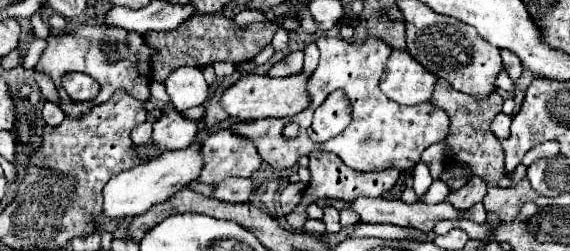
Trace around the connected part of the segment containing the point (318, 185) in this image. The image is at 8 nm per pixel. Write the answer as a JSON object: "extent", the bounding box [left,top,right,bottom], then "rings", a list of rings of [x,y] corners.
{"extent":[286,150,400,230],"rings":[[[320,150],[310,154],[310,166],[308,168],[310,168],[308,188],[304,190],[300,204],[290,214],[286,214],[286,220],[294,230],[304,230],[304,222],[308,220],[306,206],[314,204],[318,198],[338,198],[344,202],[352,202],[352,198],[360,198],[360,196],[376,198],[376,196],[382,196],[384,192],[388,192],[396,184],[396,180],[400,178],[400,170],[382,170],[382,172],[372,172],[372,174],[350,170],[336,154],[320,152]]]}

